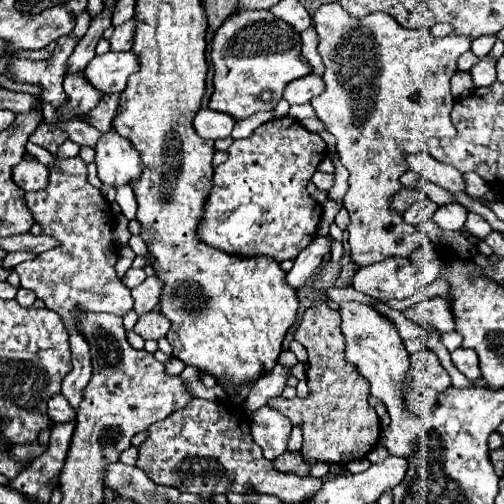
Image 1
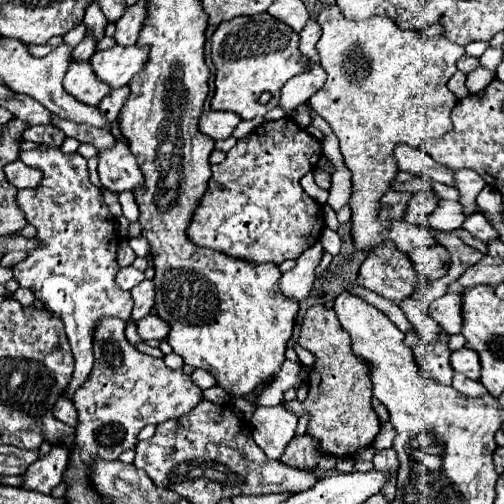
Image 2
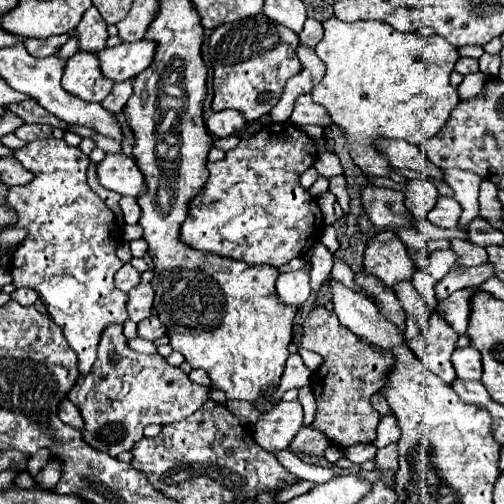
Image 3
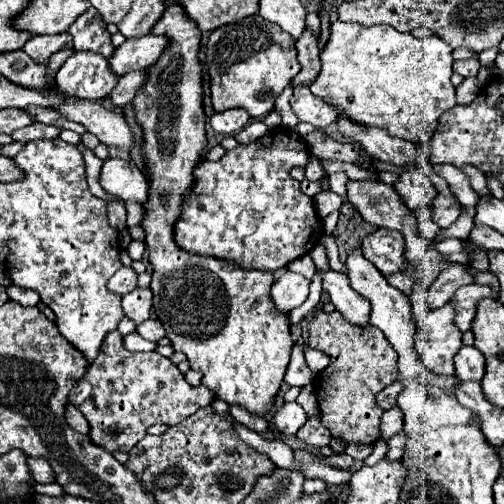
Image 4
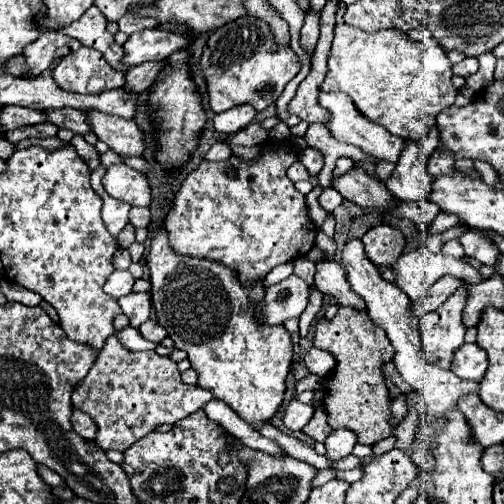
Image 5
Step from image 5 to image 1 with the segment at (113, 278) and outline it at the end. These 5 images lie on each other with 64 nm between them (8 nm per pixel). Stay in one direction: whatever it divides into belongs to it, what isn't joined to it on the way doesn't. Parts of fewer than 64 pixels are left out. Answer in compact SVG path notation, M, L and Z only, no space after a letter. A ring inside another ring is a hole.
M130 268L126 274L124 274L124 278L122 278L122 284L124 286L128 286L128 288L134 288L134 286L138 286L142 280L145 280L147 275L144 270L134 270L134 268Z

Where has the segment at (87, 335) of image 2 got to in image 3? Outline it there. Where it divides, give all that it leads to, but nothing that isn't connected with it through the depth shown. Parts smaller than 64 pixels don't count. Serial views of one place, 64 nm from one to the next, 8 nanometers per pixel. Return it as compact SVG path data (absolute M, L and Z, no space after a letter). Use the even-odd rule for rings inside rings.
M48 138L48 140L32 140L24 148L14 152L14 158L34 174L32 182L24 186L10 186L6 196L6 206L12 208L18 216L18 220L8 228L24 228L26 238L14 248L12 260L10 260L10 274L12 284L16 288L32 288L38 292L40 300L46 304L46 308L52 312L52 320L62 328L64 338L74 348L80 360L80 374L88 374L94 360L96 360L96 348L100 342L102 332L110 324L124 324L128 318L126 312L126 294L114 288L112 278L116 270L124 264L116 256L116 248L120 244L120 230L114 222L112 210L90 190L86 184L86 168L88 168L88 156L80 148L68 146L64 140Z

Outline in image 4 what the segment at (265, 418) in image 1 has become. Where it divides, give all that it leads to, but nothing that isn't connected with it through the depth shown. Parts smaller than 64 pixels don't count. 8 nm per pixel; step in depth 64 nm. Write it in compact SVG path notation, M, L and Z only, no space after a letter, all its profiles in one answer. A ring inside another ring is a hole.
M286 402L274 416L276 430L284 434L296 434L306 420L308 420L308 414L298 402Z

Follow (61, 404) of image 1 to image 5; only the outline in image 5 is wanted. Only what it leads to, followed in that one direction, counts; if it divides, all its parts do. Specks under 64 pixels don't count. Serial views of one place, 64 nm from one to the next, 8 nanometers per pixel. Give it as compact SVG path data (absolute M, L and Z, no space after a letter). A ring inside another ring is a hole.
M74 410L72 426L74 426L76 434L82 436L84 440L88 440L88 442L94 442L94 440L96 440L96 430L98 430L98 426L96 426L96 422L94 422L92 418L88 418L84 412Z

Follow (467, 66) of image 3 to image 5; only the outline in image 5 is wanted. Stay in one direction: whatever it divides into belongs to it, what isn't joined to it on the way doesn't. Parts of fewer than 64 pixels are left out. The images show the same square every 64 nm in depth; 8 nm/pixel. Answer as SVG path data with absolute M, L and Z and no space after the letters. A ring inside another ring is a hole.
M464 58L462 62L458 62L458 64L452 66L452 72L456 76L462 76L462 78L472 76L476 70L478 70L478 60L476 58Z

